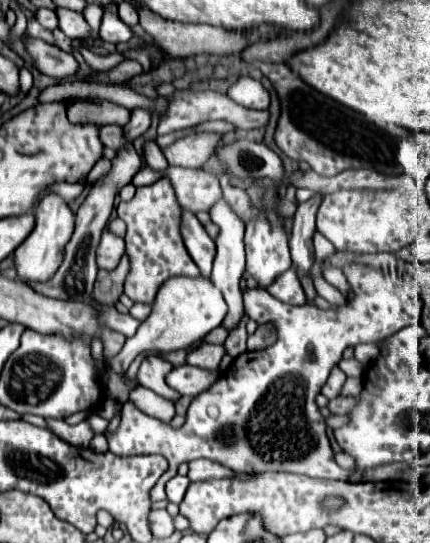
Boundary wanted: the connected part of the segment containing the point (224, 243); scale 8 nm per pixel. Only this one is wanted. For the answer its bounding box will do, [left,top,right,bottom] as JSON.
[209,197,245,329]

